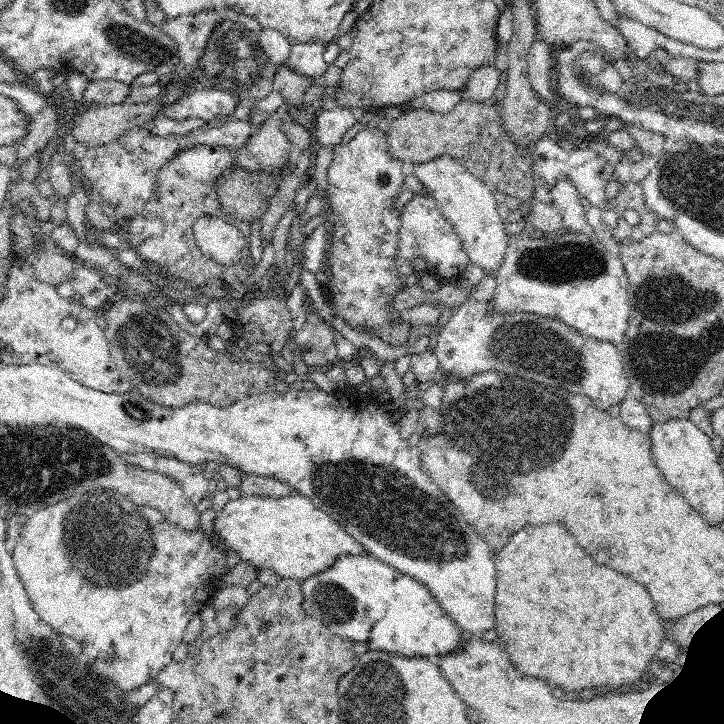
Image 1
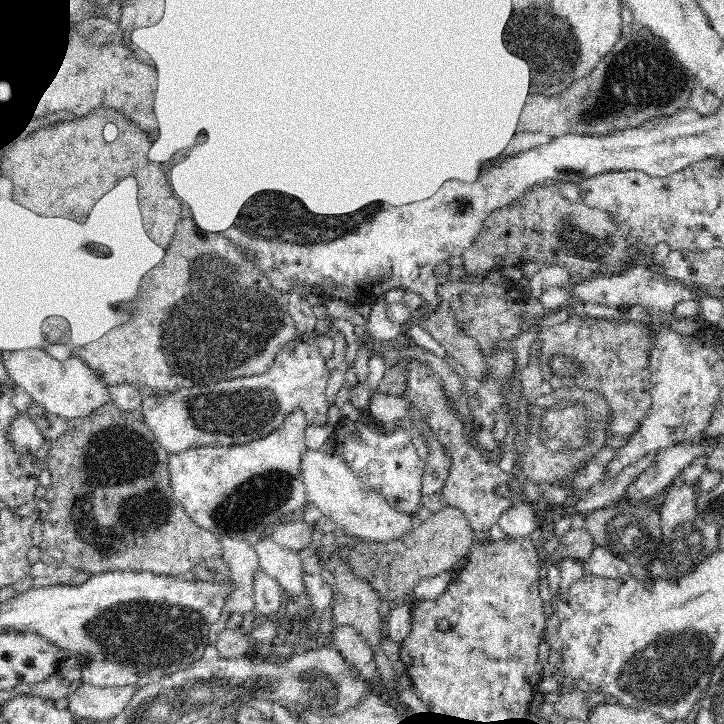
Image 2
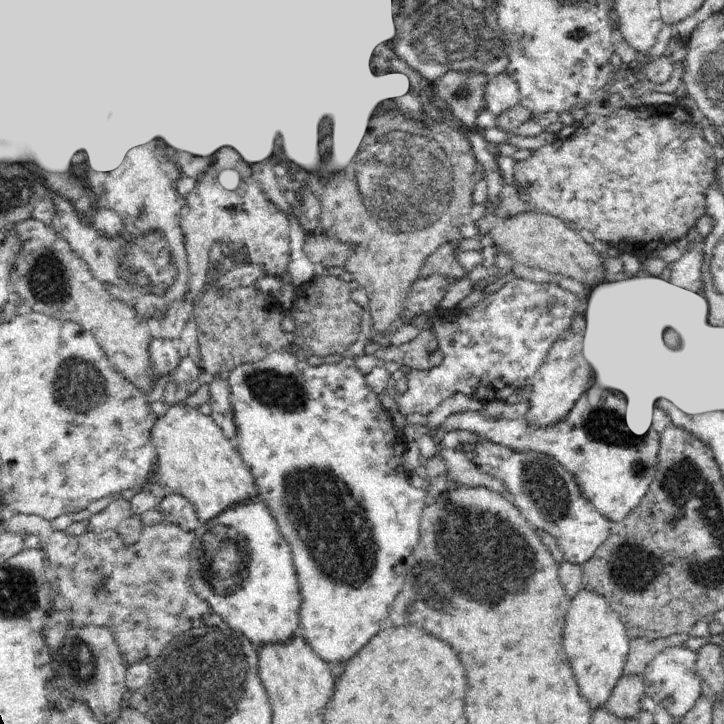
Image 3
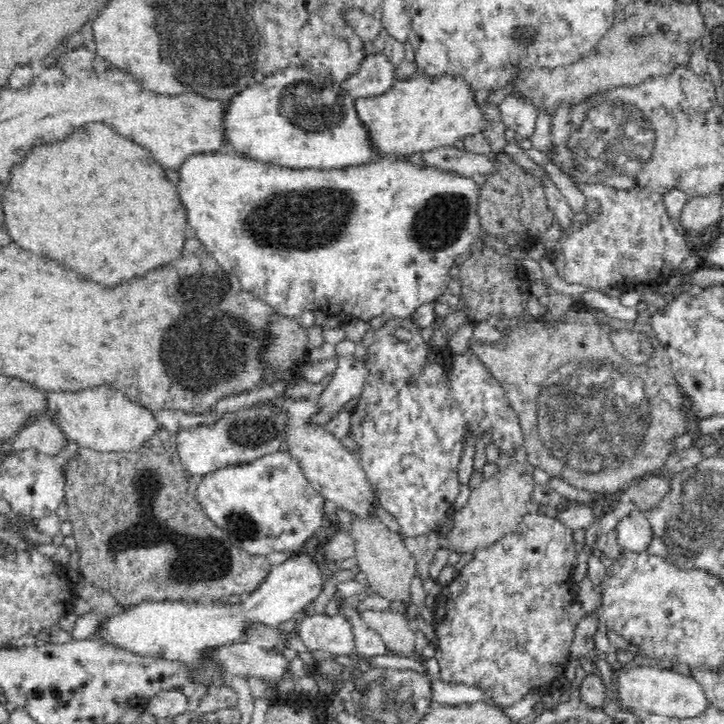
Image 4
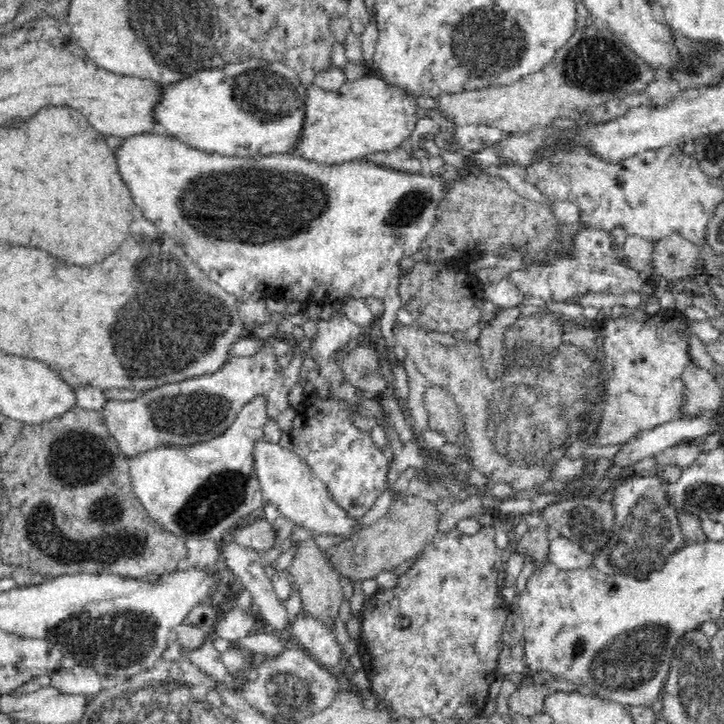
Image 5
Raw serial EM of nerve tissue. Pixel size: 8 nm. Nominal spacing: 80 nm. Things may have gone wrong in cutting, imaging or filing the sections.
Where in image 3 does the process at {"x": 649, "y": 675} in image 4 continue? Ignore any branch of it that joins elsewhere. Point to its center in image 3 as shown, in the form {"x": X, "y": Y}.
{"x": 639, "y": 16}

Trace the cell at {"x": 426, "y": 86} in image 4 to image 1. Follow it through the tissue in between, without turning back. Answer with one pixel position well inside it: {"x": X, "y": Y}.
{"x": 293, "y": 536}

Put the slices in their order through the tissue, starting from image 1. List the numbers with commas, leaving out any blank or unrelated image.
1, 2, 5, 3, 4

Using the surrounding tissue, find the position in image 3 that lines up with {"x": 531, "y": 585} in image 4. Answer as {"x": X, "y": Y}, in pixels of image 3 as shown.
{"x": 584, "y": 174}

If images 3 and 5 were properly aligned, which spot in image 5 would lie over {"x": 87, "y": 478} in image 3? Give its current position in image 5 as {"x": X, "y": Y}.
{"x": 403, "y": 7}

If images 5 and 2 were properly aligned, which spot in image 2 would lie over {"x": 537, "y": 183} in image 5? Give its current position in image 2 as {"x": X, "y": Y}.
{"x": 585, "y": 188}

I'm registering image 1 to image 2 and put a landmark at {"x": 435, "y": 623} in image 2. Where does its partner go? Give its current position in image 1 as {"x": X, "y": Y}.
{"x": 452, "y": 71}

